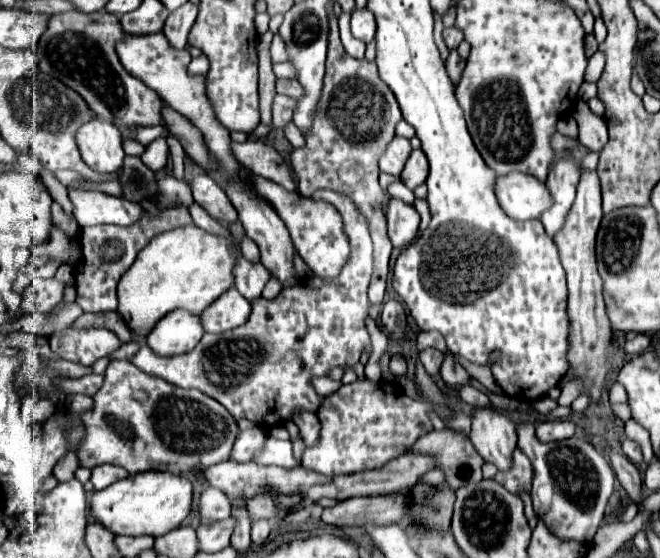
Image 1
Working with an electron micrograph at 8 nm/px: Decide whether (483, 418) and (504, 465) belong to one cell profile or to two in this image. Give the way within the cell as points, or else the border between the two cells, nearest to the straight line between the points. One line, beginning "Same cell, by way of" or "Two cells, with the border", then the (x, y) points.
Same cell, by way of (492, 439), (496, 454)

